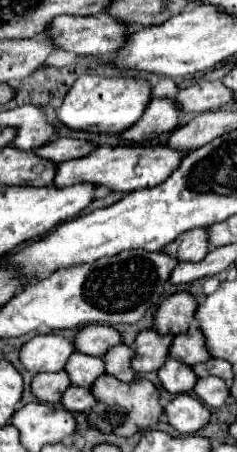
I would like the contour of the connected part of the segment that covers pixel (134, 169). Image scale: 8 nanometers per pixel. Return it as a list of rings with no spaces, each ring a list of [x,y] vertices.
[[[158,142],[158,144],[118,144],[118,146],[100,146],[94,152],[90,152],[84,158],[68,160],[64,164],[58,164],[58,174],[54,184],[56,186],[68,186],[78,182],[92,182],[96,186],[108,186],[110,190],[138,190],[138,188],[152,188],[156,184],[162,184],[182,162],[182,158],[190,150],[178,150],[170,144]]]

